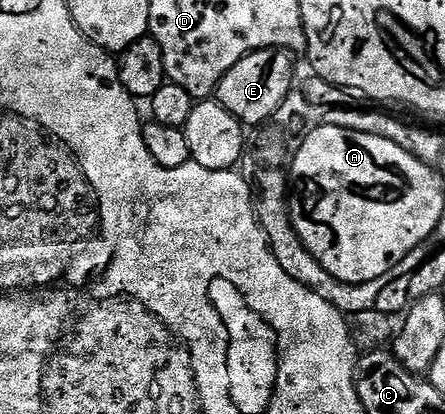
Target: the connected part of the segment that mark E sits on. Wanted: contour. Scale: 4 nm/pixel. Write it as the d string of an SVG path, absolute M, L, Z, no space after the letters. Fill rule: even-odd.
M270 49L268 51L252 51L247 57L227 72L215 88L216 102L236 117L242 125L265 123L283 105L283 101L294 90L293 59L294 56L285 49Z

